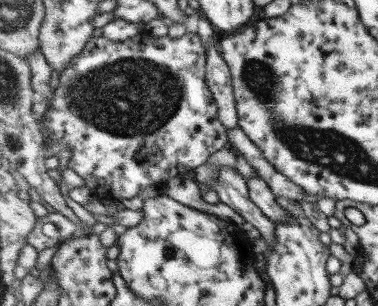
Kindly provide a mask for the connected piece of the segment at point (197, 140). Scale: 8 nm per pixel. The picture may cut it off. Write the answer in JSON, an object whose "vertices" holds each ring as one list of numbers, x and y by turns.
{"vertices":[[187,31,182,37,169,38,168,35,160,37,151,36,149,32,141,32,136,37,126,39,124,42,111,42,109,38,100,35,91,37,86,48,78,56,73,57,71,67,61,71,59,76,55,76,51,84,53,97,50,101,50,107,46,109,44,120,40,125,42,132,49,137,46,143,48,156,59,156,63,150,71,149,71,156,68,160,68,168,81,175,86,186,92,190,93,197,99,200,111,200,120,198,135,198,141,190,149,186,158,186,168,183,171,179,179,176,181,170,194,170,201,165,205,165,211,158,211,155,225,148,229,141,227,138,227,128,222,124,218,116,218,103,214,94,211,92,206,72,208,56,206,48,201,42,201,38,195,31]]}

